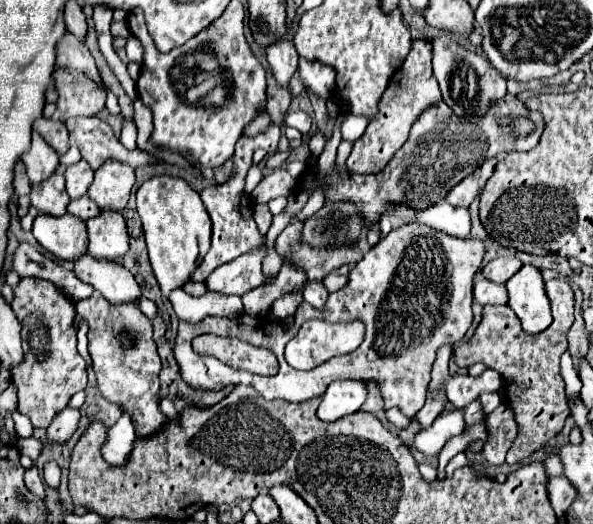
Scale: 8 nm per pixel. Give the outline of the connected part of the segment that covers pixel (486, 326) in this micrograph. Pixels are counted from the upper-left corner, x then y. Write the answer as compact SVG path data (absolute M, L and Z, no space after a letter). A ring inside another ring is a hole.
M553 279L545 283L545 290L551 305L552 323L539 335L527 335L514 311L508 305L486 305L483 319L469 341L455 347L453 357L457 357L457 367L469 367L483 361L489 369L495 369L503 379L507 405L513 409L517 423L517 437L507 451L507 465L529 457L533 451L541 449L551 437L555 437L565 419L569 417L569 407L563 395L561 377L561 353L567 351L567 331L573 325L573 291L569 283Z

